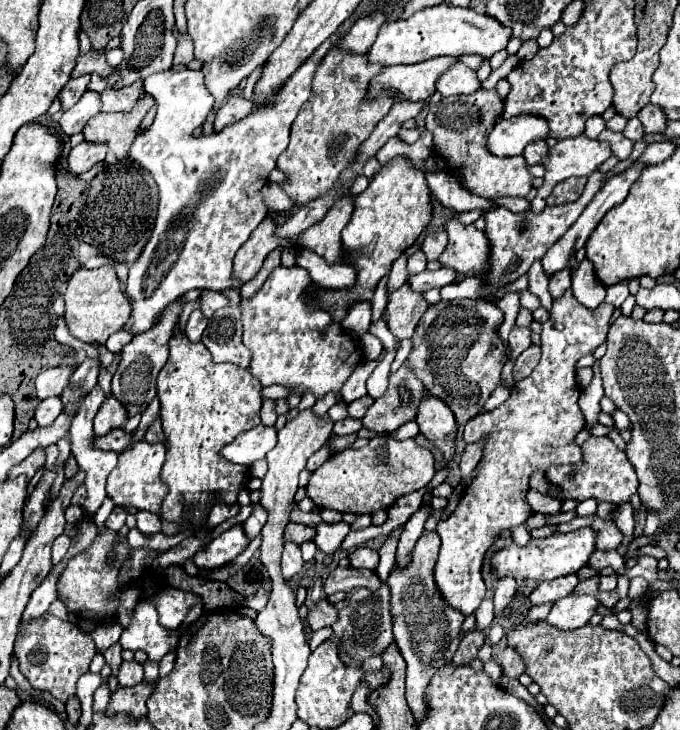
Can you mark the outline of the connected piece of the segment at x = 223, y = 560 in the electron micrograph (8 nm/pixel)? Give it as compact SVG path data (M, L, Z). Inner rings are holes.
M239 522L221 536L213 538L211 544L201 548L193 556L193 562L197 564L197 568L219 568L235 560L247 546L249 546L249 538L243 530L243 522Z

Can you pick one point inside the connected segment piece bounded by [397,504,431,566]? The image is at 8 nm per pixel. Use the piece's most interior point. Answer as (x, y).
(414, 527)

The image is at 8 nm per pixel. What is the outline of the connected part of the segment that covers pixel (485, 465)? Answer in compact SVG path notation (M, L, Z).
M565 290L565 294L557 300L553 300L551 318L543 324L541 332L541 362L531 372L531 376L519 380L511 388L511 396L495 410L481 412L473 420L469 420L463 426L463 440L467 444L473 442L485 442L483 444L483 458L479 462L479 472L471 480L471 484L465 488L465 494L461 496L457 508L437 524L437 534L441 536L441 552L439 560L435 564L435 582L443 594L443 598L457 610L461 610L465 616L475 612L485 596L485 582L483 582L483 560L485 552L499 540L503 530L513 530L517 526L523 526L527 518L533 514L533 508L527 502L529 492L529 478L535 470L547 472L551 466L571 466L579 468L583 464L583 448L575 444L575 436L583 430L585 418L577 404L581 390L577 390L577 362L579 358L593 354L597 346L601 346L607 338L607 330L613 316L613 304L603 302L599 308L589 310L583 304L579 304L573 296L573 290Z

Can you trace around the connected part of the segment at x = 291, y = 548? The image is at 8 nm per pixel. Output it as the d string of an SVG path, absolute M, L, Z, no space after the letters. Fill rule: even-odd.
M285 542L283 556L281 556L283 576L289 580L291 576L295 576L295 574L297 574L297 570L301 570L301 566L303 566L303 558L301 558L299 544L295 544L295 542Z

